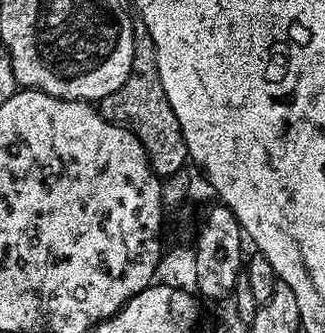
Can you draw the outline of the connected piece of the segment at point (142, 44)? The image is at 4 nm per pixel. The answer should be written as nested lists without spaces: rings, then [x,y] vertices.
[[[140,20],[134,22],[134,51],[128,80],[124,80],[124,84],[120,84],[116,92],[102,98],[100,109],[107,120],[114,122],[117,126],[126,126],[138,137],[140,144],[144,144],[150,167],[157,172],[159,178],[172,177],[187,165],[188,155],[184,144],[184,132],[180,132],[180,120],[176,120],[176,112],[172,112],[172,104],[168,104],[168,96],[164,96],[164,84],[160,84],[160,68],[156,64],[156,44],[152,44],[152,36]]]

